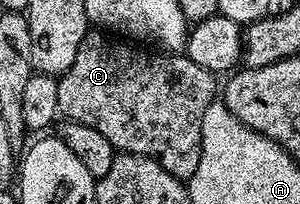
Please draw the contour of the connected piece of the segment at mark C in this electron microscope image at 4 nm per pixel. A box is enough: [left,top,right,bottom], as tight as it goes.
[57,32,217,180]

